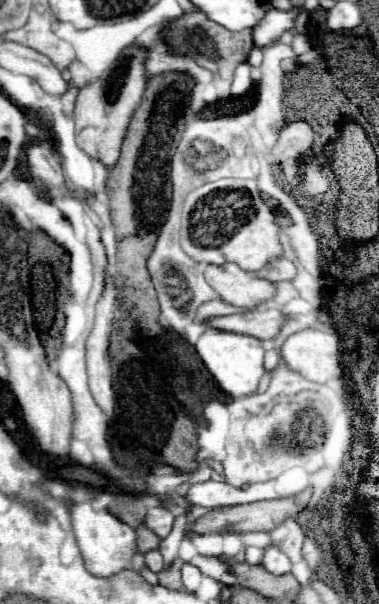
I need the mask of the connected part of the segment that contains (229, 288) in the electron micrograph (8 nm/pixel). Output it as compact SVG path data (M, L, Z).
M222 263L220 267L216 267L216 265L206 265L204 277L208 279L208 285L210 285L226 303L230 303L230 305L234 305L234 307L240 307L240 309L250 309L250 307L254 307L254 305L260 305L260 303L272 299L274 293L276 293L274 283L264 281L264 279L256 279L250 271L240 269L236 263Z

